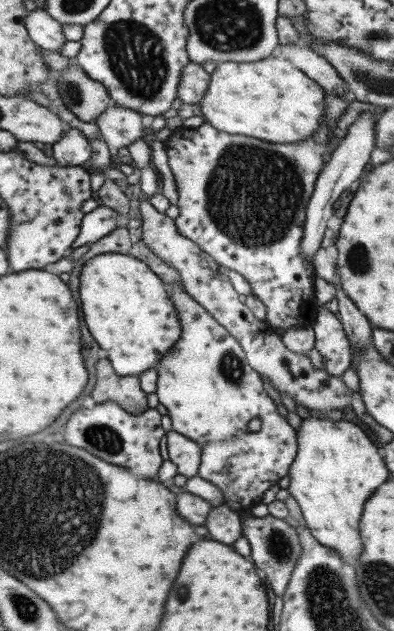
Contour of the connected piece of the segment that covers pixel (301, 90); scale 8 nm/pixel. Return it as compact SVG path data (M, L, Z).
M267 56L257 62L217 62L211 73L209 89L198 105L205 122L211 123L221 132L241 134L271 144L291 144L305 142L319 130L325 118L325 92L325 89L295 67L289 59Z

